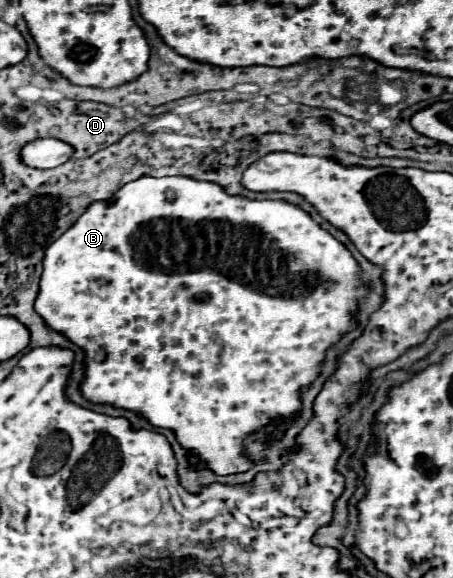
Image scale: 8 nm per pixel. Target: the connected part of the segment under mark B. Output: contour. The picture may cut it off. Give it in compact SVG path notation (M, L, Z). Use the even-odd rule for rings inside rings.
M139 177L139 179L123 185L111 199L91 203L85 209L85 213L55 243L51 243L47 247L45 257L43 257L43 275L41 275L41 281L39 281L39 293L37 293L37 299L35 299L35 313L45 321L45 325L49 329L53 329L57 333L63 333L71 343L75 343L77 347L81 347L85 351L85 361L83 361L85 367L83 367L81 393L83 393L83 397L87 401L97 403L97 405L121 407L121 409L137 413L141 419L149 421L157 429L171 429L175 433L177 443L187 451L187 461L189 461L191 467L205 467L205 469L211 469L215 475L229 475L229 473L249 471L255 465L253 459L245 455L245 445L243 445L249 439L251 433L263 431L267 425L275 423L275 429L265 437L265 445L269 445L271 441L279 441L285 435L285 431L295 423L295 419L301 417L301 407L303 407L301 389L303 389L303 385L313 385L315 379L321 375L321 367L323 367L327 349L333 347L345 333L351 333L351 331L357 329L359 301L365 299L371 293L371 287L363 281L363 277L365 277L365 273L363 273L361 265L357 263L357 259L351 255L351 251L341 241L337 241L329 231L321 229L321 225L315 223L309 213L305 213L301 207L297 207L293 203L287 203L287 201L281 201L281 199L277 199L277 201L271 201L271 199L257 201L257 199L247 199L247 197L239 197L239 195L229 195L229 193L225 193L225 189L219 189L219 185L215 185L211 181L197 181L197 179L191 179L191 177ZM321 321L327 321L327 335L325 335L325 329L321 331Z

